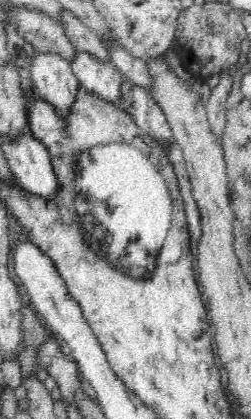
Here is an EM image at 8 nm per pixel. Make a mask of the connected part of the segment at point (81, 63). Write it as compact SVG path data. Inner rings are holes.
M76 51L71 69L77 76L80 87L98 94L111 104L122 106L132 117L132 104L123 103L122 99L119 99L124 76L111 62L106 63L92 54Z

